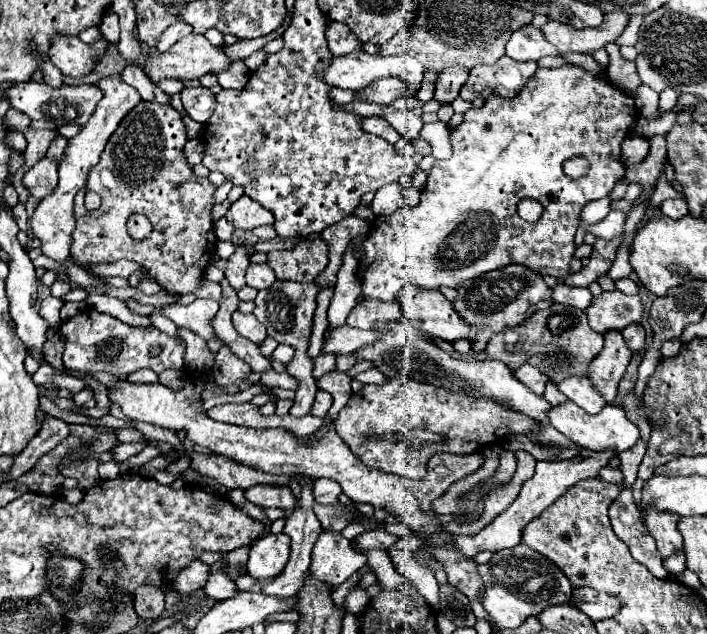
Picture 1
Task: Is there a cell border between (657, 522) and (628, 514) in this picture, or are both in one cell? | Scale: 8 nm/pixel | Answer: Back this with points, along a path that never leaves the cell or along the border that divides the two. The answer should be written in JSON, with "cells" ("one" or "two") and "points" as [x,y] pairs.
{"cells":"two","points":[[644,511],[645,523],[647,524],[647,527],[649,528],[651,535],[655,538],[657,549],[659,550],[660,556],[663,560]]}

